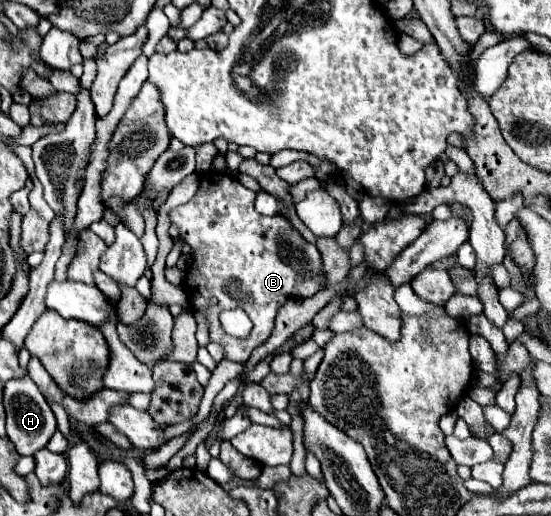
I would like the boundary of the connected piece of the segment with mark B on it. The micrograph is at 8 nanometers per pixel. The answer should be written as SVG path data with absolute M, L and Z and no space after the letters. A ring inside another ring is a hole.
M208 172L208 176L200 178L200 188L194 194L194 198L170 212L172 222L180 230L180 238L192 248L194 252L194 264L190 266L186 280L182 288L186 290L194 310L208 310L210 320L210 340L220 342L226 350L226 358L232 362L246 362L252 354L252 350L260 344L264 344L274 328L274 314L276 310L292 296L310 298L318 290L326 286L326 276L322 268L322 256L318 248L310 242L306 242L292 224L276 214L276 216L262 216L254 208L256 192L244 188L236 178L224 172ZM210 298L216 298L216 304L210 304ZM230 308L242 308L248 310L248 318L252 320L252 330L248 338L234 338L222 330L220 324L220 312Z

